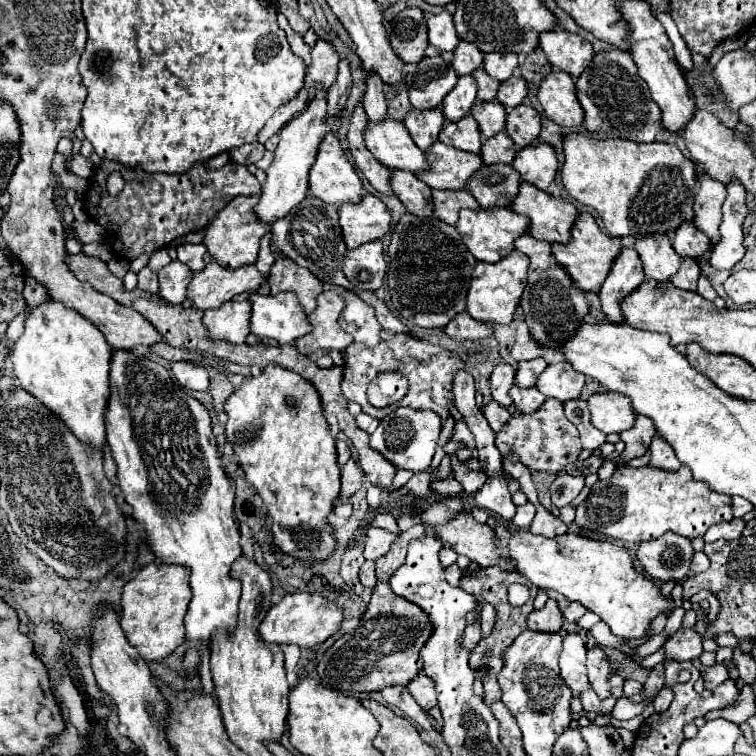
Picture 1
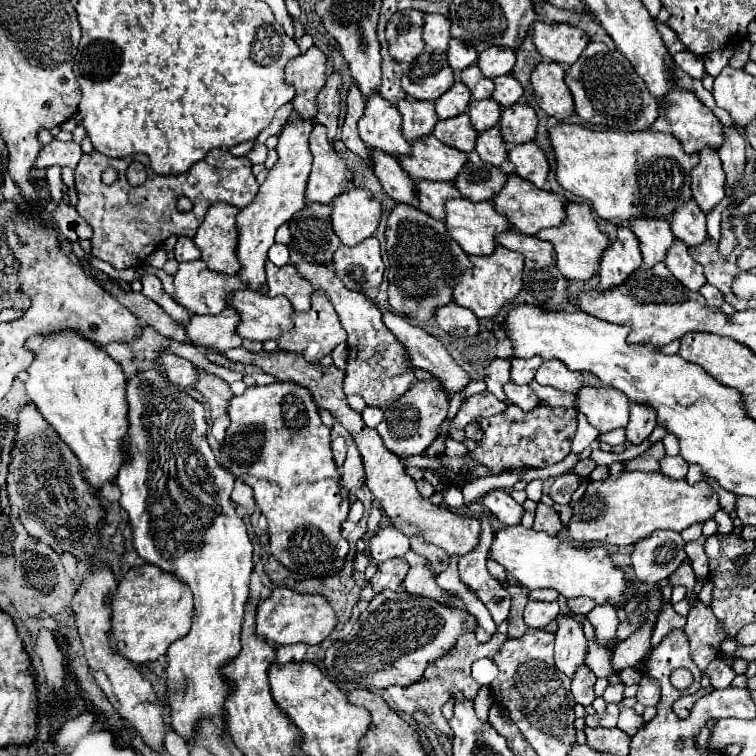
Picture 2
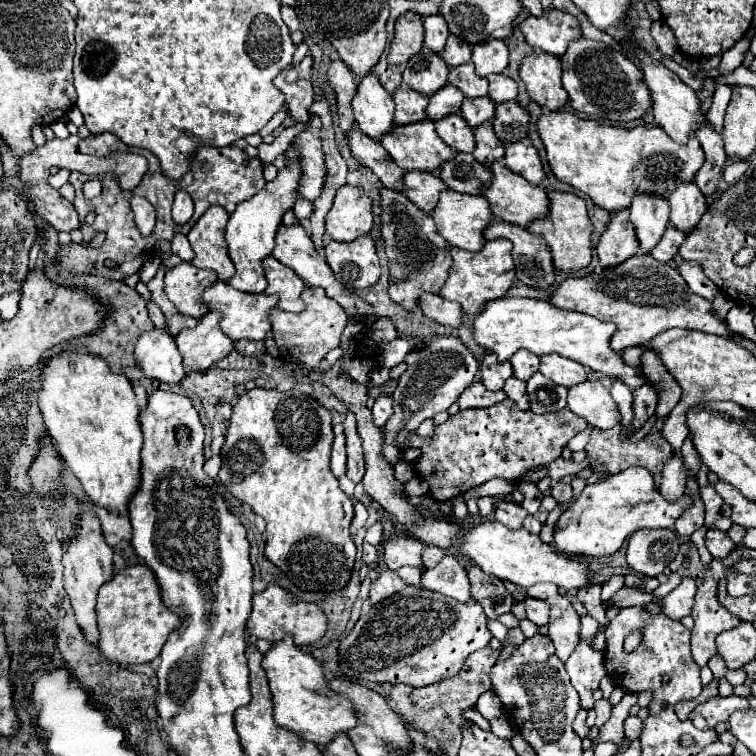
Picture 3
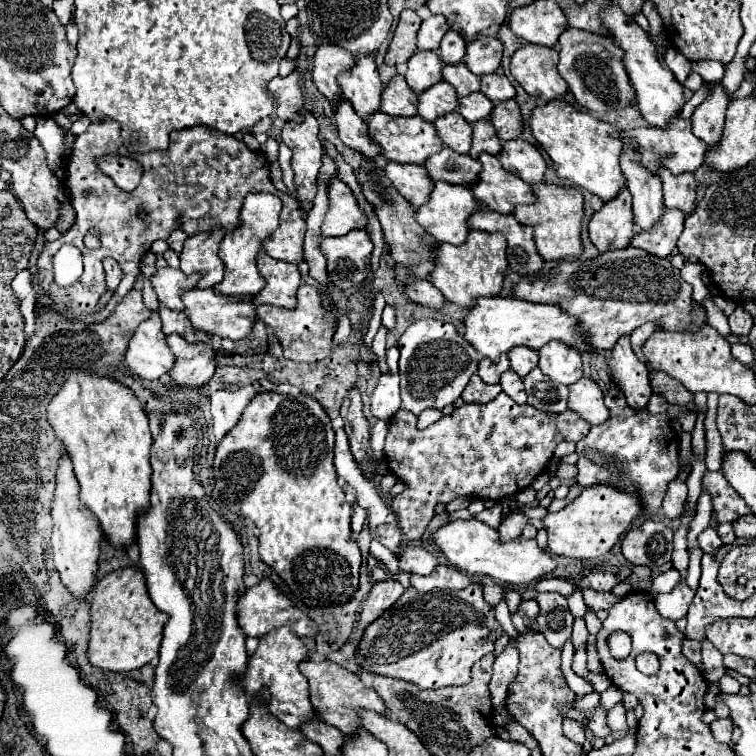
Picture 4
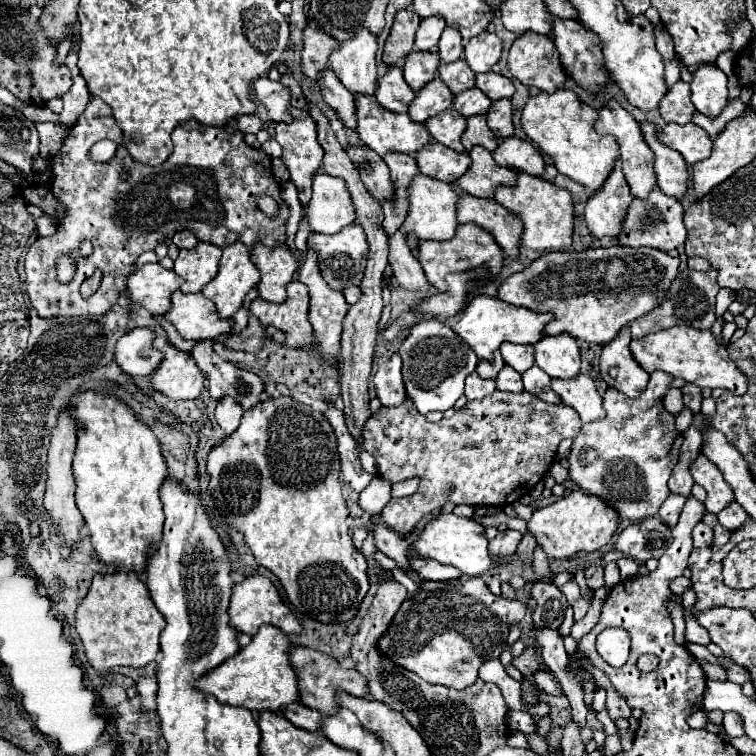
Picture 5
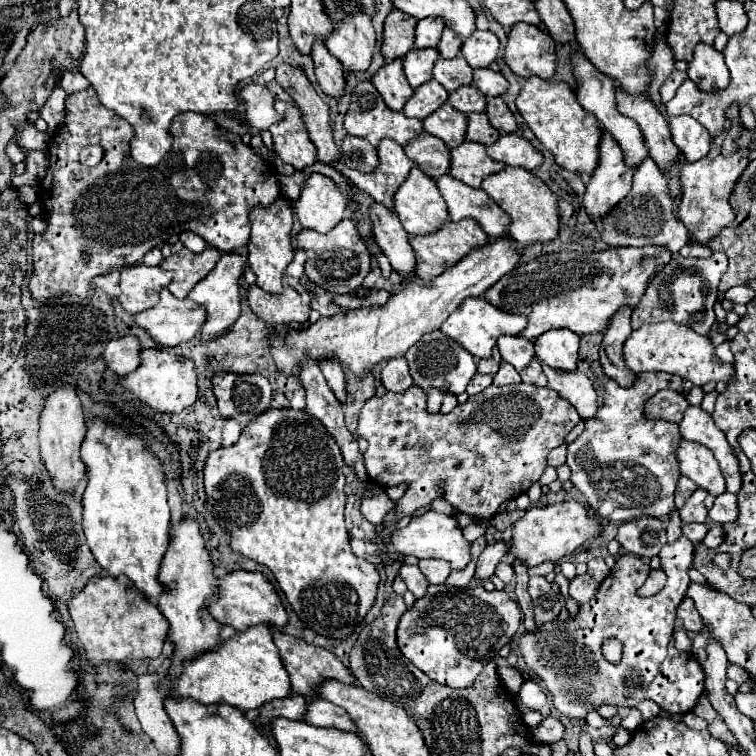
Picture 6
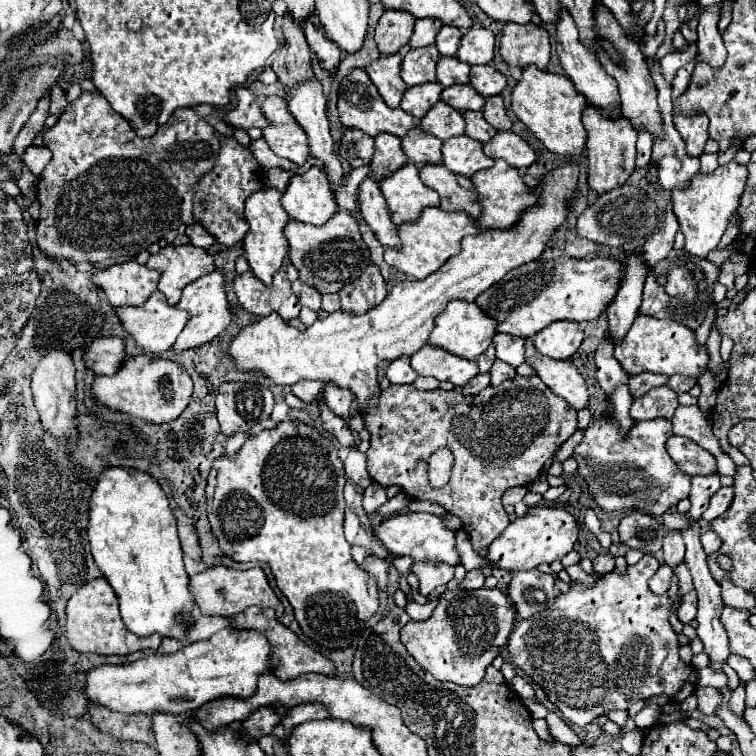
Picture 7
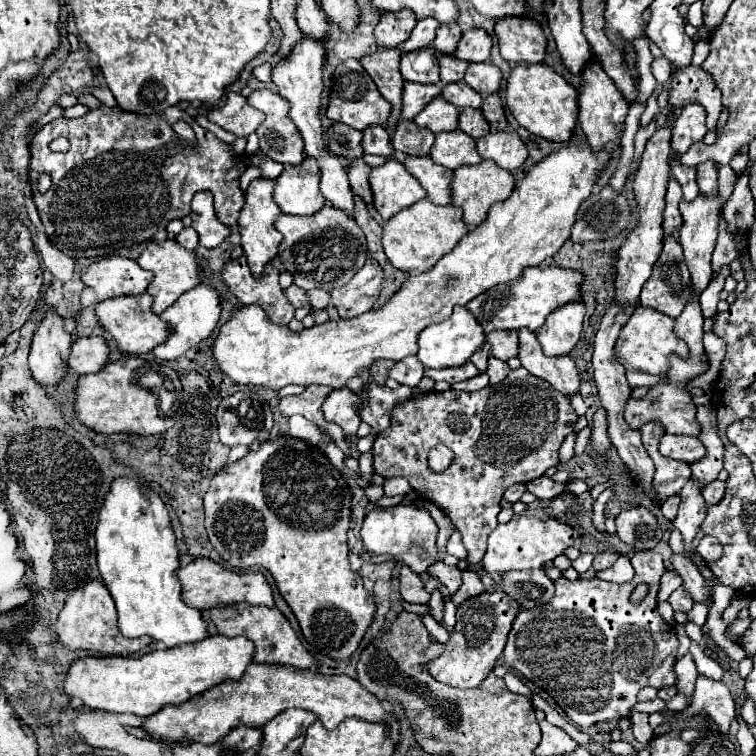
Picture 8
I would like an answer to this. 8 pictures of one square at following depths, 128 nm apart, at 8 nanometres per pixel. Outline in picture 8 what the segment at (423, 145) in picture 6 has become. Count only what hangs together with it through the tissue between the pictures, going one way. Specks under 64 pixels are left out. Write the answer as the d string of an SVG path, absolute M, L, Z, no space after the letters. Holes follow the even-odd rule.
M400 120L392 136L394 150L412 156L426 156L430 152L432 142L434 142L432 132L416 126L412 120Z

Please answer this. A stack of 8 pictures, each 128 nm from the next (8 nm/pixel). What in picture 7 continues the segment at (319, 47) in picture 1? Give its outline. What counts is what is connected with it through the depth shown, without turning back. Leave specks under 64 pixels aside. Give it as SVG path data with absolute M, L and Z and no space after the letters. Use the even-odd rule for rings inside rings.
M244 86L236 88L236 108L232 108L228 114L226 114L226 122L234 128L244 128L244 130L250 130L250 128L264 128L266 126L266 118L260 110L260 100L258 96L250 94Z

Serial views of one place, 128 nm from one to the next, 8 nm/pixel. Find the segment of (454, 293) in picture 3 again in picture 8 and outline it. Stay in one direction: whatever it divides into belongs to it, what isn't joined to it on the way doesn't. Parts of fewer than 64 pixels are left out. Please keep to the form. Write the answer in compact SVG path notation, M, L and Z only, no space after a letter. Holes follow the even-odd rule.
M426 198L398 212L384 224L382 244L392 266L400 270L430 270L446 252L450 252L458 240L468 232L462 222L462 210L456 206L436 206Z

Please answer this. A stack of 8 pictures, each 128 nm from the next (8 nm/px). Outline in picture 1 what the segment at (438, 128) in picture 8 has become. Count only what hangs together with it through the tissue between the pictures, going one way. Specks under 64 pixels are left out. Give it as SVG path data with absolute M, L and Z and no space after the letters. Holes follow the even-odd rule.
M470 114L460 118L458 122L444 120L444 126L440 130L438 140L454 146L458 150L466 150L466 152L474 152L474 154L478 154L480 146L482 146L482 134L480 134L478 124L474 122L474 118Z

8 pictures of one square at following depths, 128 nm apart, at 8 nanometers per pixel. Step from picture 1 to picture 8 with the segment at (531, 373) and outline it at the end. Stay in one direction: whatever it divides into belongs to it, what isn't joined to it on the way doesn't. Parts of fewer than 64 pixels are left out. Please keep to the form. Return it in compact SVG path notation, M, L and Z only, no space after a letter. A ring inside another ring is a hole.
M494 330L486 334L490 354L500 360L508 360L518 354L518 332L516 330Z

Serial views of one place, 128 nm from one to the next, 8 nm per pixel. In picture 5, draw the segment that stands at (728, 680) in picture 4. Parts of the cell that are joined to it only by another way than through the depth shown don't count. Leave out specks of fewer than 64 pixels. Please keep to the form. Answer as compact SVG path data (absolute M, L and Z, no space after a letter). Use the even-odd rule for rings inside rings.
M702 660L700 664L706 674L707 679L716 681L727 680L727 674L720 666L711 664L706 660Z

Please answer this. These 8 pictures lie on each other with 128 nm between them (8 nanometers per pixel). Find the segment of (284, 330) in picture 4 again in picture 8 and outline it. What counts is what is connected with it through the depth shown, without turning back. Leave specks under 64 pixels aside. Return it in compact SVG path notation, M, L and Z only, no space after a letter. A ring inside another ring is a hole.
M246 256L230 260L222 268L222 278L226 286L242 304L262 306L274 324L284 326L294 318L294 306L290 306L282 288L278 286L278 276L278 268L266 264L262 276L254 278L246 264Z

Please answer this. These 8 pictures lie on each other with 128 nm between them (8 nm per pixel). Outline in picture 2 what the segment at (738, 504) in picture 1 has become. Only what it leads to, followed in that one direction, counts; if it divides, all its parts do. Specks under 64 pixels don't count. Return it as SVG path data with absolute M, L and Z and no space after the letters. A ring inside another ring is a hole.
M712 478L707 479L707 482L709 482L713 489L718 493L719 506L721 509L726 510L728 513L736 509L737 496L735 494L724 490L722 487L720 487L718 482Z

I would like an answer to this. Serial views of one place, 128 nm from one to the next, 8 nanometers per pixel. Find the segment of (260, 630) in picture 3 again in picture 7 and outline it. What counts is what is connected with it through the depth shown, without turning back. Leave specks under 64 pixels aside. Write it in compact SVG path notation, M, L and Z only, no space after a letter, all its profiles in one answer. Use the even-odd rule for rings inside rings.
M210 566L204 572L198 572L190 576L190 592L196 600L196 606L200 614L216 614L216 616L234 616L238 612L244 612L248 606L262 606L262 608L274 608L278 612L278 618L282 616L282 604L272 592L264 570L262 568L250 568L250 570L234 570L226 566Z

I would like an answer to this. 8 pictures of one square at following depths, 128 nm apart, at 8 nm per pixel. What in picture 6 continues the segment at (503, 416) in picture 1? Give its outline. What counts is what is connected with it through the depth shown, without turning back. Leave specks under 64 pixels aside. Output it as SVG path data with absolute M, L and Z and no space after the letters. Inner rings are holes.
M476 374L476 376L470 380L466 392L468 392L470 396L474 396L474 394L482 392L482 390L484 390L486 386L490 386L490 384L492 384L492 376L490 376L490 374Z

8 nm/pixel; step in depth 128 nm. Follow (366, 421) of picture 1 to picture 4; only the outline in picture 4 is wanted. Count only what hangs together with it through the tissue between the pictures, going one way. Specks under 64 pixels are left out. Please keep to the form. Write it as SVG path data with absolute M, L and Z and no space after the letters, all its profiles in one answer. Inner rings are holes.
M398 348L386 350L386 364L390 368L388 374L380 374L378 384L372 394L372 414L382 420L390 420L394 412L400 408L400 378L398 378Z

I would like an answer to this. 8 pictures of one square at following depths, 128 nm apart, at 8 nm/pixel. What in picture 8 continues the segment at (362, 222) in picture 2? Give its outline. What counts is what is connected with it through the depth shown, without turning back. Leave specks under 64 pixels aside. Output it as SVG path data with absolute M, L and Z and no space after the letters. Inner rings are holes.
M306 156L298 168L288 166L274 186L274 202L286 214L314 214L324 206L324 196L318 190L320 174L314 158Z

